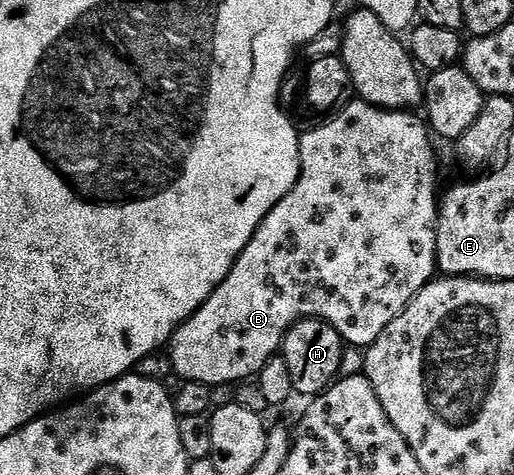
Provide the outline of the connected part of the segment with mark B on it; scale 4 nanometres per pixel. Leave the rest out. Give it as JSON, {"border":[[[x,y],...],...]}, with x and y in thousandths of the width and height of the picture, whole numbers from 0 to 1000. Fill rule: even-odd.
{"border":[[[691,208],[654,248],[646,248],[634,261],[605,267],[603,278],[589,276],[580,297],[584,316],[584,341],[588,364],[580,371],[576,392],[551,417],[506,467],[498,493],[475,518],[475,526],[463,537],[463,547],[451,560],[444,585],[420,602],[420,611],[339,699],[327,726],[327,739],[335,754],[339,785],[350,789],[362,802],[389,804],[411,813],[422,808],[461,811],[465,804],[484,802],[500,794],[502,781],[525,760],[531,749],[543,747],[549,714],[556,709],[556,697],[578,682],[582,674],[626,674],[646,684],[665,705],[675,726],[691,724],[698,737],[710,737],[747,703],[755,678],[768,674],[780,657],[802,636],[809,617],[839,589],[846,587],[852,562],[852,432],[856,427],[856,396],[852,404],[852,337],[844,331],[844,312],[837,305],[840,280],[831,255],[819,242],[798,232],[761,232],[757,227],[733,227],[728,219],[714,219],[710,211]]]}

